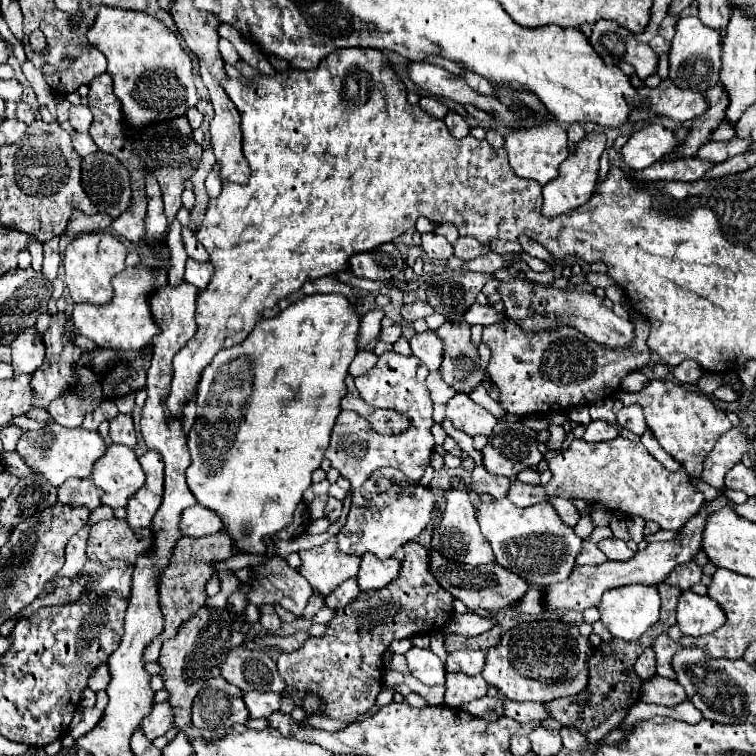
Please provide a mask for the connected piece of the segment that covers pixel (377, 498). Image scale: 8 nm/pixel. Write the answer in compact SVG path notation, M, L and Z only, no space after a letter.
M376 469L362 487L352 491L352 505L346 525L338 533L338 547L344 553L356 557L374 553L378 559L388 559L428 527L434 509L436 497L426 487L418 483L406 483L406 477L398 469Z

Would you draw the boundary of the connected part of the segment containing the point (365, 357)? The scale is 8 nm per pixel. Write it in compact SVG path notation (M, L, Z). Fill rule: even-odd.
M360 351L360 353L354 357L352 365L350 365L350 375L352 375L354 379L360 377L362 373L370 371L370 367L374 367L376 361L378 361L378 357L376 357L374 351Z

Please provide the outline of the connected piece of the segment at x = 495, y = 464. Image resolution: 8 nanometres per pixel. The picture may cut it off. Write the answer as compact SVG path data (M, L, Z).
M498 421L482 449L486 471L508 479L514 479L522 469L536 469L542 459L544 455L538 449L538 431L526 427L522 421Z

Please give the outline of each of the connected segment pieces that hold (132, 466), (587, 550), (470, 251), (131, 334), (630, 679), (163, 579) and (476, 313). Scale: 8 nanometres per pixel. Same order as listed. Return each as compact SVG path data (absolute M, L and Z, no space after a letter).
M110 445L92 469L92 483L104 491L102 503L118 509L144 485L144 471L132 449Z
M584 541L582 545L582 553L578 555L578 561L576 565L600 565L600 563L606 563L608 557L590 541Z
M468 235L466 237L458 237L456 243L454 243L454 255L464 259L464 261L470 261L470 259L476 259L480 255L486 255L488 251L490 251L488 245L480 243L478 239L468 237Z
M136 267L136 269L124 269L114 277L114 297L108 305L92 307L90 303L74 305L72 321L74 327L80 331L80 335L92 339L98 347L114 349L114 351L140 351L146 349L152 341L152 337L158 333L158 325L152 319L152 313L148 309L148 293L156 289L156 269L148 267Z
M660 583L658 593L662 597L662 617L658 621L658 625L654 625L654 629L648 629L638 641L622 641L622 639L612 639L612 641L602 641L600 647L596 647L590 657L590 675L588 675L588 687L574 695L574 697L564 697L564 699L554 699L550 703L546 703L544 707L548 707L546 711L550 713L550 717L554 717L556 721L560 721L560 725L566 727L574 727L582 733L588 733L596 727L600 727L614 711L620 709L630 709L638 699L640 699L640 685L642 679L638 677L638 673L634 671L634 663L640 657L640 653L650 647L658 635L666 633L674 623L676 623L676 603L680 597L680 589L674 589L672 585Z
M216 533L210 537L180 537L178 543L172 549L170 561L166 565L166 569L162 571L162 575L158 577L158 595L160 595L160 607L162 607L162 617L164 617L164 631L144 649L144 661L156 661L158 653L160 653L160 645L166 639L176 637L178 629L182 623L188 621L188 617L192 617L204 603L202 603L202 591L206 581L210 579L212 571L212 563L214 561L222 561L226 559L226 551L218 551L218 549L226 549L226 535Z
M474 303L474 305L462 315L462 321L466 321L468 325L476 325L476 323L480 323L480 325L490 325L490 323L492 323L490 319L494 319L494 317L496 317L496 311L494 311L492 307L482 307L482 305Z

